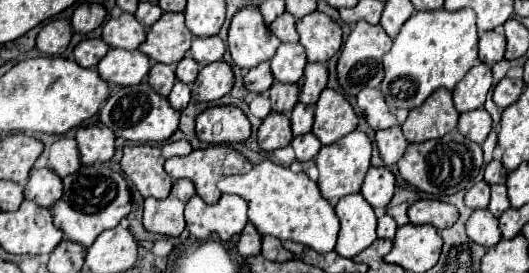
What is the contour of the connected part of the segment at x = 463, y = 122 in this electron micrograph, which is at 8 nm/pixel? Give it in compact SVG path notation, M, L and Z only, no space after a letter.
M484 108L474 112L464 112L460 114L460 120L458 120L458 132L476 144L482 144L486 140L490 126L492 126L490 114Z

